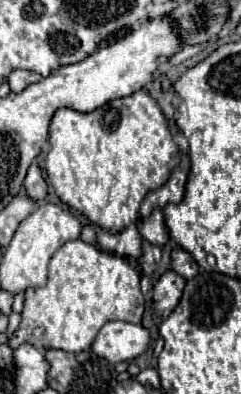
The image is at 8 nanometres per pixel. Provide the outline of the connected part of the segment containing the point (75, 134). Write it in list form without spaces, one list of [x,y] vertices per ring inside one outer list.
[[[143,89],[129,97],[113,99],[89,113],[79,113],[67,107],[59,109],[49,125],[49,143],[51,151],[45,159],[45,171],[55,193],[65,205],[83,213],[91,223],[107,231],[121,231],[139,219],[139,205],[143,197],[169,179],[171,171],[179,165],[181,155],[161,107]]]

